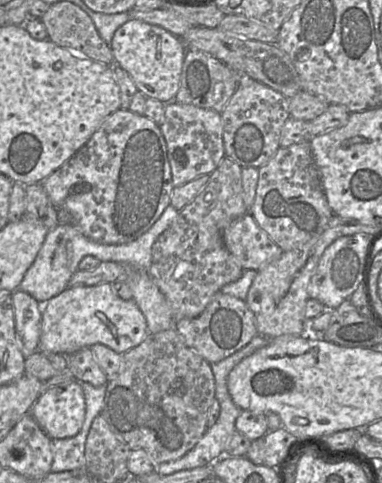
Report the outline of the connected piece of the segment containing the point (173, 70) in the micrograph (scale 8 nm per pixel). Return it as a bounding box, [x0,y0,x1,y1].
[109,19,187,103]

